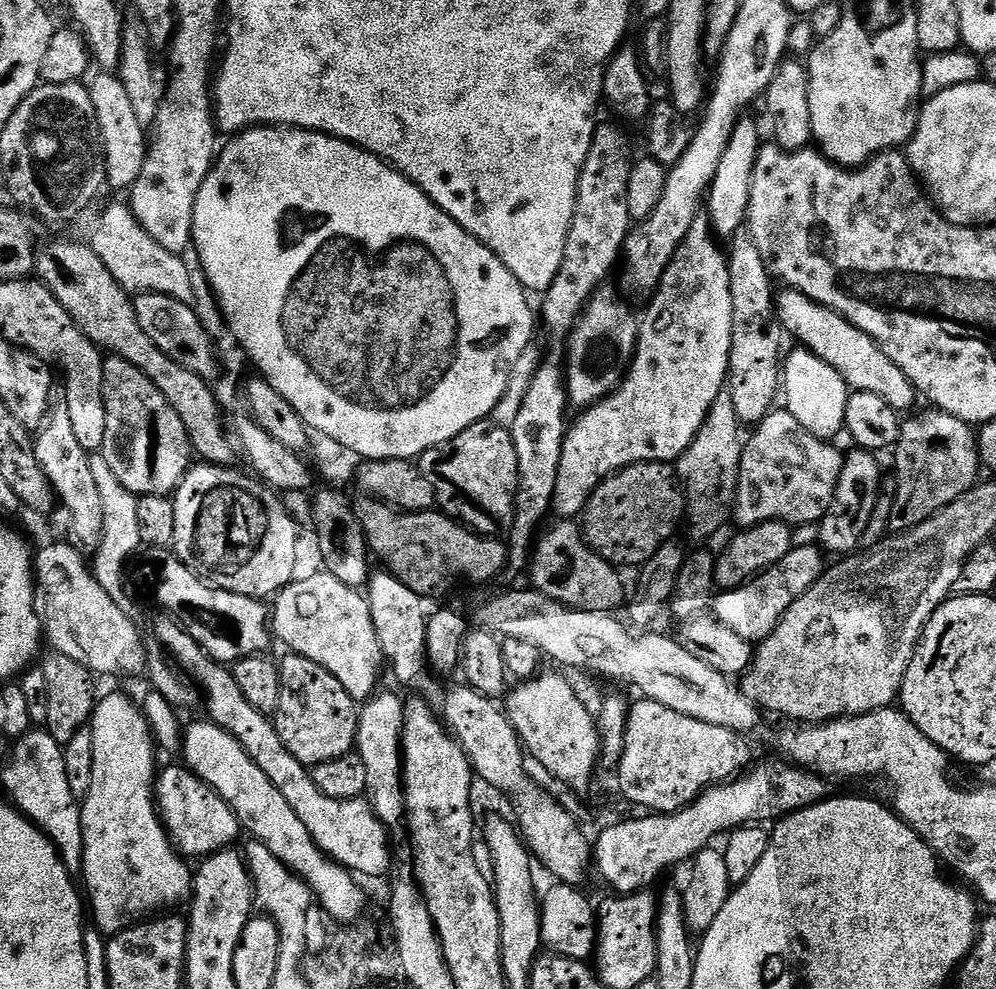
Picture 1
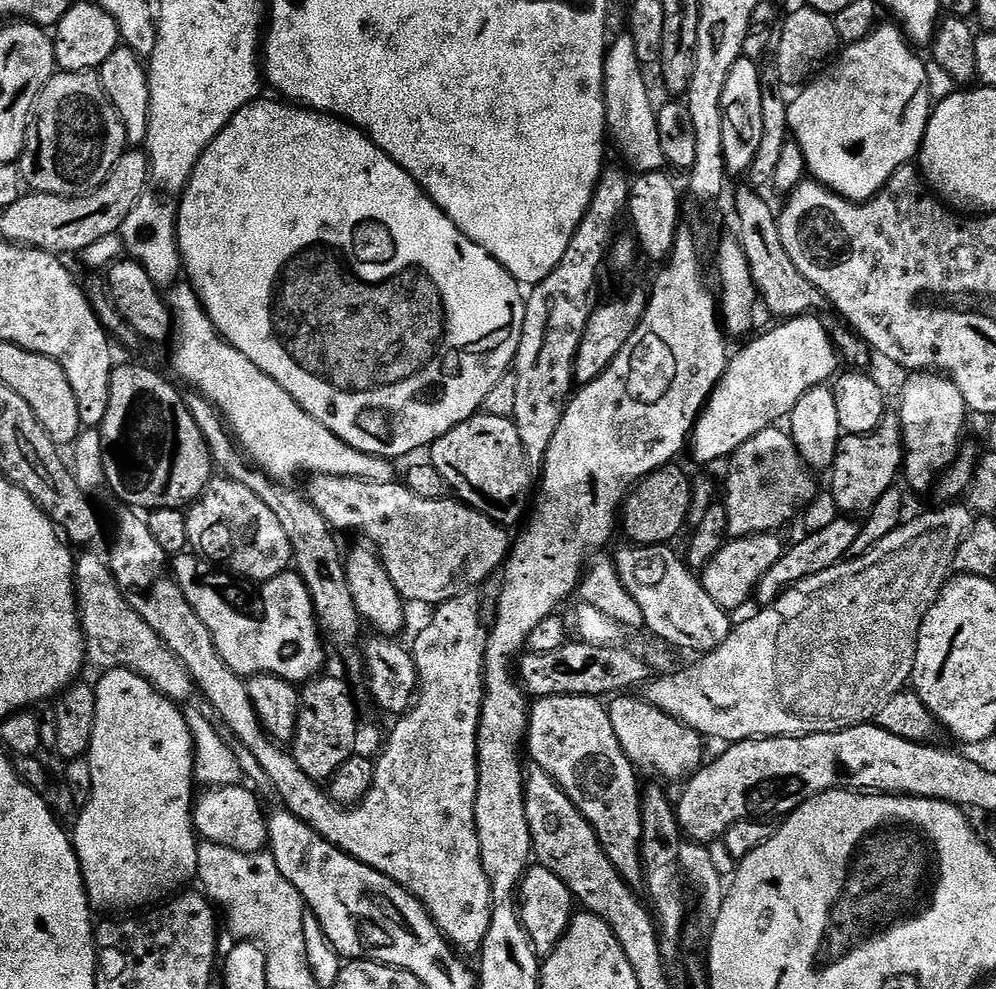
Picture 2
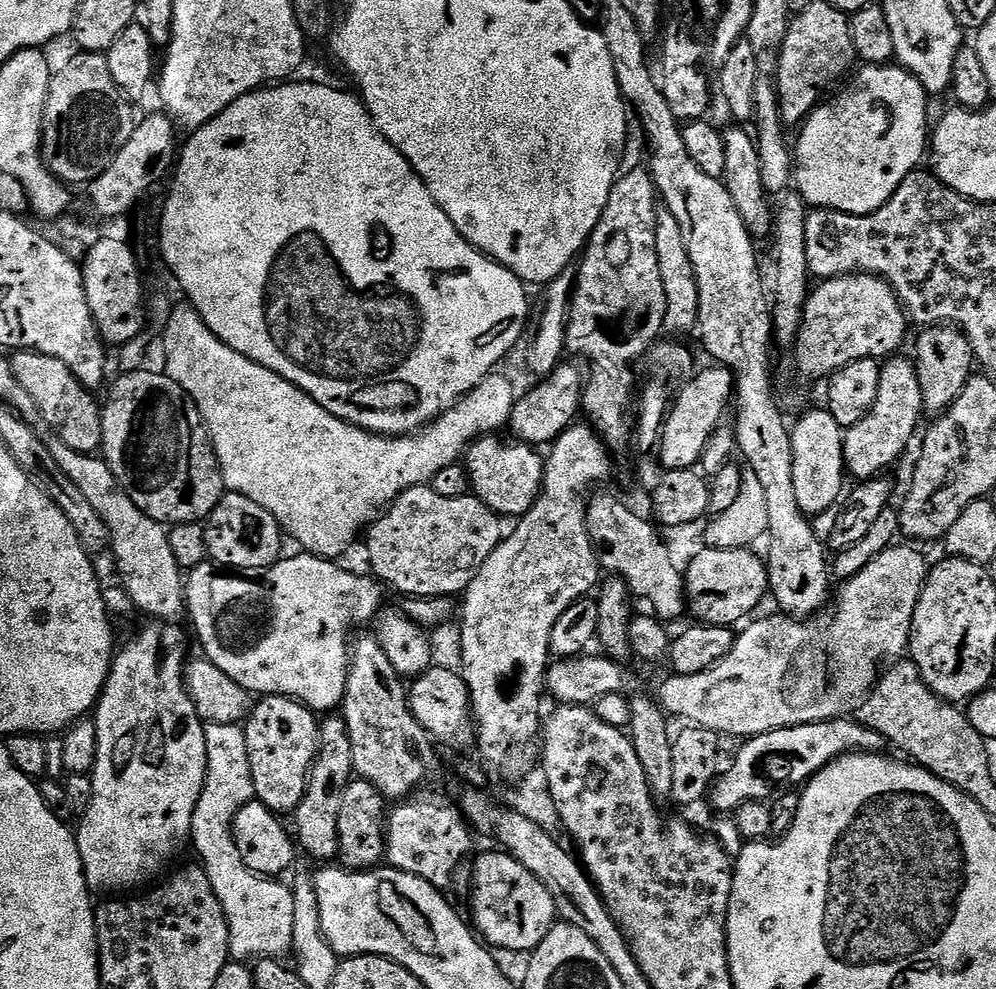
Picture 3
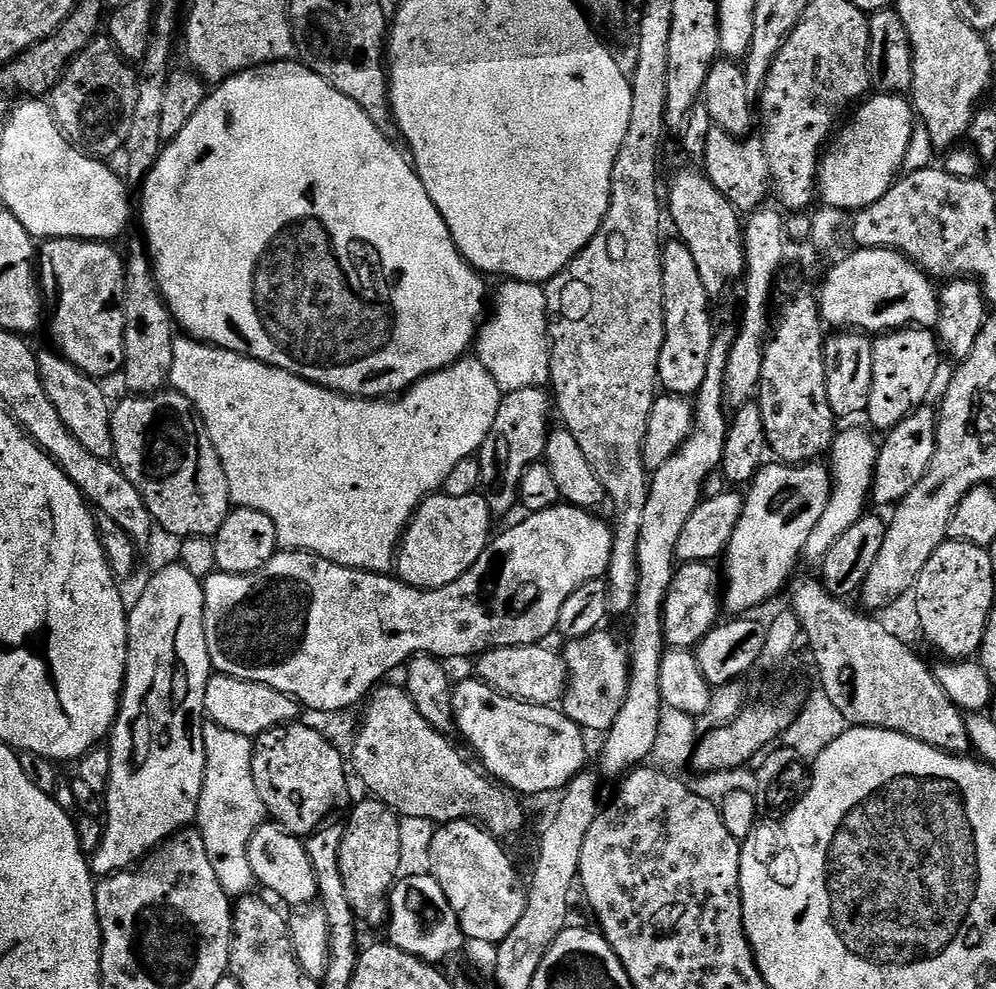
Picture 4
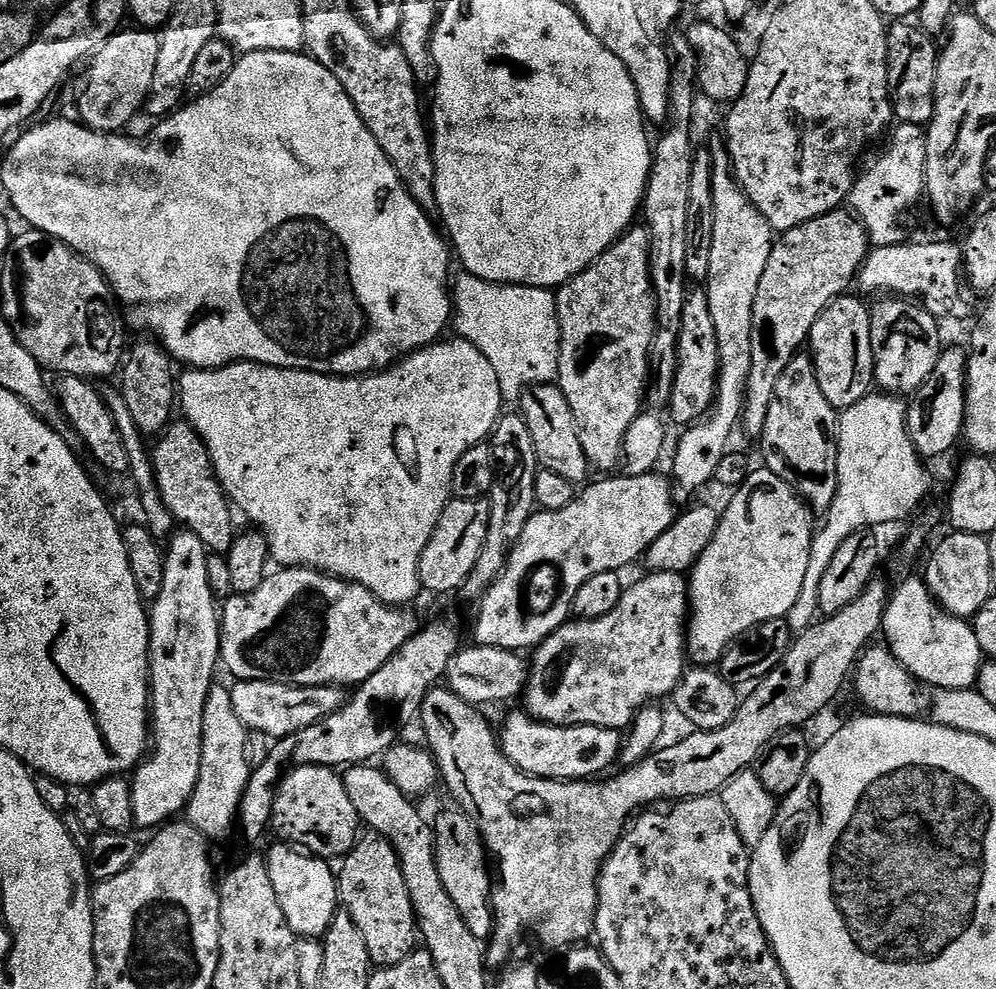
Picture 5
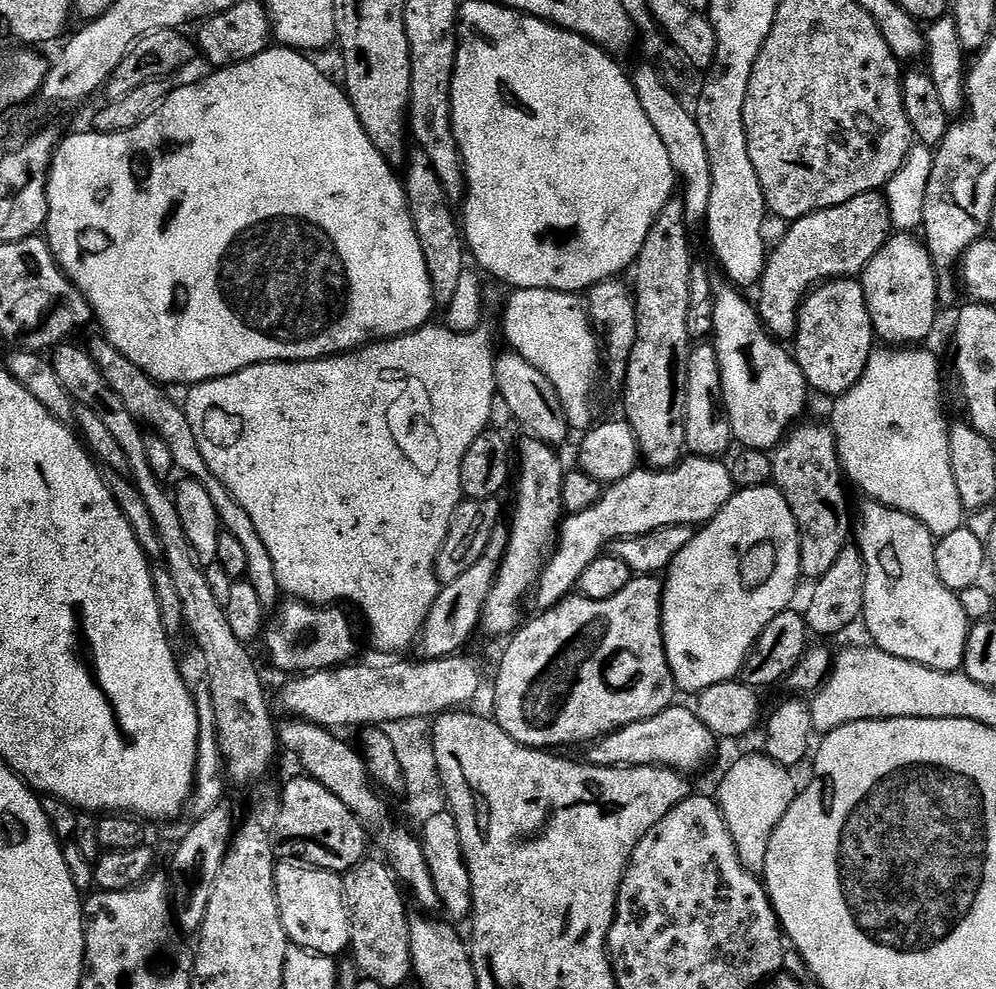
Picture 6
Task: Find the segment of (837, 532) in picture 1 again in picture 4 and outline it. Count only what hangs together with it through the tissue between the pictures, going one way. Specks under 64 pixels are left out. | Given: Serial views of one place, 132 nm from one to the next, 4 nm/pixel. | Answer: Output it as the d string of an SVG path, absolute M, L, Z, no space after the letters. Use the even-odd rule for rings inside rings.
M897 328L895 332L877 335L872 346L872 385L866 419L887 434L914 409L925 407L924 399L931 394L940 372L940 356L941 345L927 328Z

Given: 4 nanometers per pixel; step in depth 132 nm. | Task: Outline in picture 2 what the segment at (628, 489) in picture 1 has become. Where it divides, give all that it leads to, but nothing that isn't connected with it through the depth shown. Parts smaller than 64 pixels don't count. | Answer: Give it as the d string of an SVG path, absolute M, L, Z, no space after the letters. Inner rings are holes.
M677 466L660 468L644 477L628 494L627 500L622 505L622 528L629 536L632 544L663 544L667 545L680 531L685 531L688 522L688 511L692 501L692 480L682 469Z

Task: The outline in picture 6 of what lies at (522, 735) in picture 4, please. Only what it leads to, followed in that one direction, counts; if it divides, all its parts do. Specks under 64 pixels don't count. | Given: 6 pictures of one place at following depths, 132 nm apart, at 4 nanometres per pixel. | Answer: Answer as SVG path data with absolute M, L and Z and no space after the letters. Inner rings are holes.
M673 706L662 710L662 714L654 714L654 718L646 718L642 722L634 722L609 736L600 736L587 745L587 763L606 766L607 768L627 768L654 764L662 768L675 768L685 774L693 774L716 752L718 738L699 718L691 707Z

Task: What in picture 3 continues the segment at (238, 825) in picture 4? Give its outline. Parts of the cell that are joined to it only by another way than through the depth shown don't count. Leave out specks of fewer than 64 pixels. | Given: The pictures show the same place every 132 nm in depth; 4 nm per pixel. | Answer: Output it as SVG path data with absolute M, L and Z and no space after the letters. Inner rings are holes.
M209 724L205 727L206 754L208 755L208 773L204 779L204 789L198 798L198 806L192 819L191 847L196 847L200 860L204 863L203 875L210 878L210 886L214 886L214 894L218 902L222 902L222 910L228 923L228 951L237 961L244 962L251 958L284 958L292 952L294 942L294 898L292 889L286 883L270 876L259 876L242 862L242 854L238 854L236 838L232 834L232 823L242 810L256 795L254 778L250 774L250 754L246 754L246 737L240 724Z

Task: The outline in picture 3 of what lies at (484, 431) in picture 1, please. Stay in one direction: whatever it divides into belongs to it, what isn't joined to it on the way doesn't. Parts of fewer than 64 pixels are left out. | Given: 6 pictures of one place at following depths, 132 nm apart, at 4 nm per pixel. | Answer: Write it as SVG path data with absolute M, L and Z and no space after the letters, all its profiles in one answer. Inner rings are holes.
M489 434L469 444L466 467L471 491L484 505L501 518L519 518L534 506L544 485L543 455L539 456L533 445L515 438L503 440L503 435Z

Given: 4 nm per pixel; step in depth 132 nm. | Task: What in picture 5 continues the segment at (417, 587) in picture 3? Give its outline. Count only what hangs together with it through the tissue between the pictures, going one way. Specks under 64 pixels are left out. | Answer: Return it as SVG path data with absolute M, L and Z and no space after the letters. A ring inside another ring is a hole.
M449 499L444 513L434 530L432 537L426 542L422 556L418 562L420 586L427 592L452 592L463 589L468 581L470 570L474 570L474 562L478 562L478 554L482 554L482 542L486 542L488 529L488 502L482 500Z

